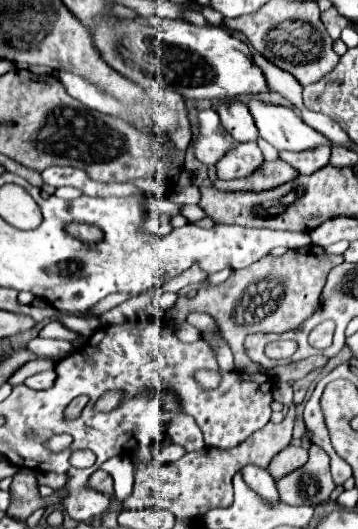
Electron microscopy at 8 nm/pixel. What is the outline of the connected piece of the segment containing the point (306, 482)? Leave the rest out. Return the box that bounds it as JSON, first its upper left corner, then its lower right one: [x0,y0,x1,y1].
[276,445,336,505]

